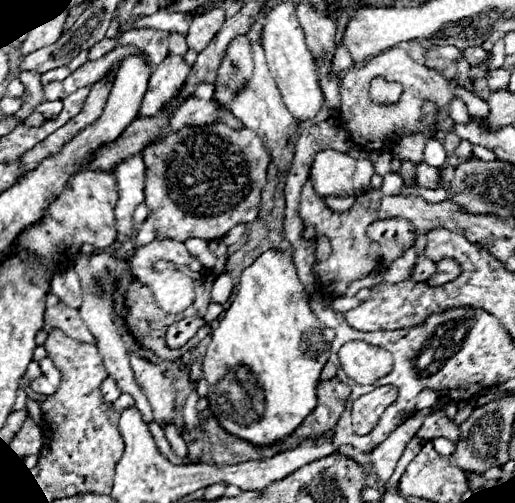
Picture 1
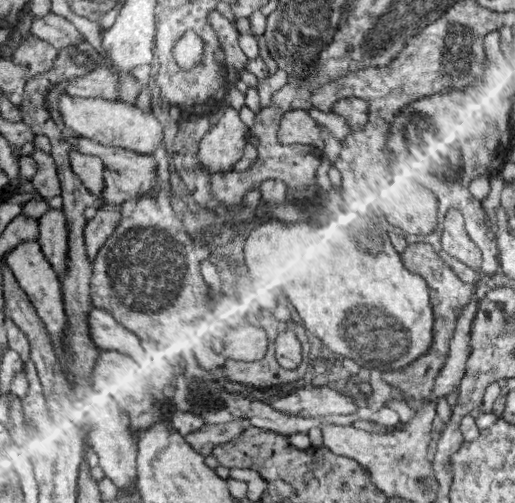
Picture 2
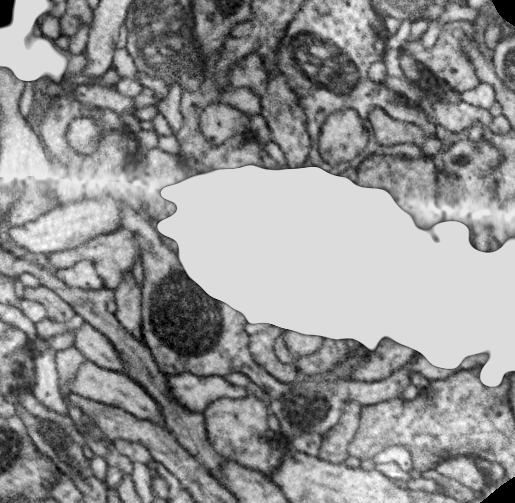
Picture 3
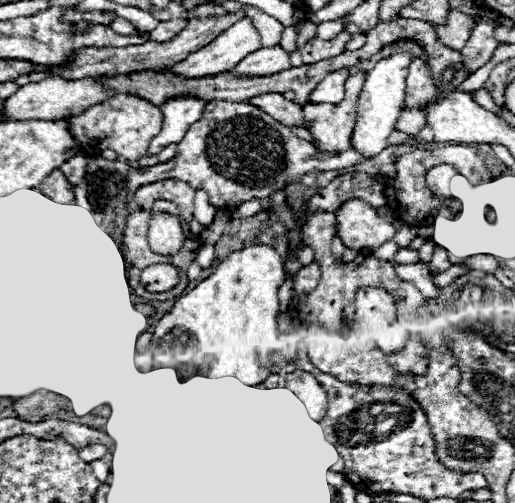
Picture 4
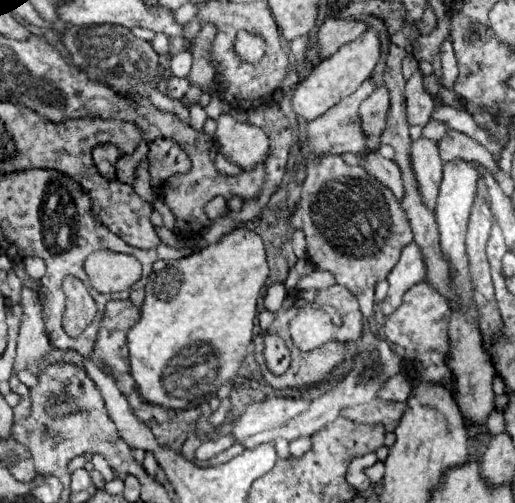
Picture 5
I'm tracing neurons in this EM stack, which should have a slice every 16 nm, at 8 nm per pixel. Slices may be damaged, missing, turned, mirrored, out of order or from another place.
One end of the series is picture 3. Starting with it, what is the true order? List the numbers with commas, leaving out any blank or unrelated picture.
3, 4, 2, 5, 1

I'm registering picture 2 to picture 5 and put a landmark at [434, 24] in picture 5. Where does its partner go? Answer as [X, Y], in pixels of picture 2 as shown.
[3, 116]

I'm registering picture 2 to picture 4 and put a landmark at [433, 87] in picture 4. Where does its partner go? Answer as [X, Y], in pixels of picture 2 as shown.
[94, 70]

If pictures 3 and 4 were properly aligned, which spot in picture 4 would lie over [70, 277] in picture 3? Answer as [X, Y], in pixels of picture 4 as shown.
[335, 78]

